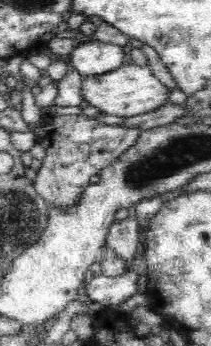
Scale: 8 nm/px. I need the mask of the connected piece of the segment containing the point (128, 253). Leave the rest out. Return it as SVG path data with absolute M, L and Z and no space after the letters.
M124 219L114 222L107 231L105 247L112 249L120 260L131 262L138 247L138 221Z

